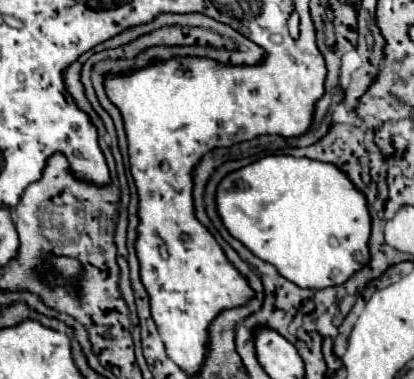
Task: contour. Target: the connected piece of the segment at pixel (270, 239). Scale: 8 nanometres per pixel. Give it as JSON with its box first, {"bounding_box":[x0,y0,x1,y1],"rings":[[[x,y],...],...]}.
{"bounding_box":[216,154,370,288],"rings":[[[284,154],[264,156],[236,176],[222,178],[216,210],[236,240],[300,288],[340,286],[370,260],[366,198],[334,164]]]}

